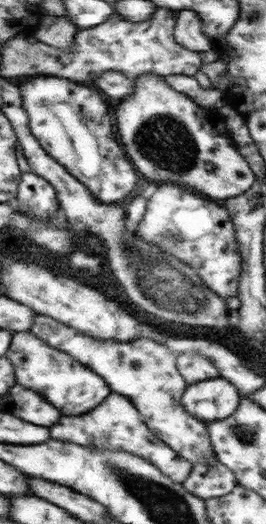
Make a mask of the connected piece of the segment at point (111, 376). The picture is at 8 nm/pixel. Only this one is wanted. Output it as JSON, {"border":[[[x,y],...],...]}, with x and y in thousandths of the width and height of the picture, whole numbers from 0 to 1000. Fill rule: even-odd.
{"border":[[[154,599],[132,607],[113,632],[192,660],[252,670],[274,683],[365,710],[410,729],[425,748],[489,760],[538,792],[545,815],[718,887],[744,882],[789,885],[805,878],[805,857],[789,845],[786,824],[774,823],[774,807],[714,792],[684,775],[680,760],[703,733],[669,706],[662,679],[639,674],[635,662],[545,645],[508,653],[350,645],[192,603]]]}

